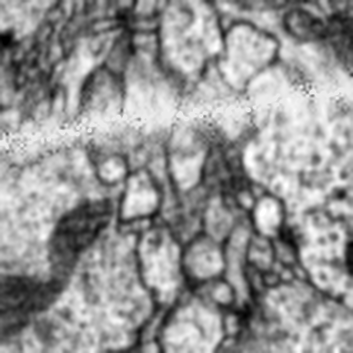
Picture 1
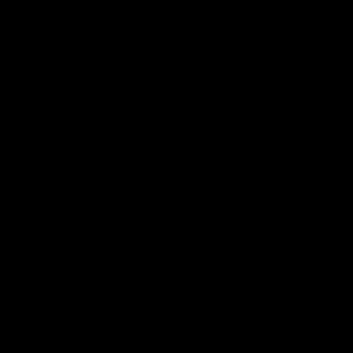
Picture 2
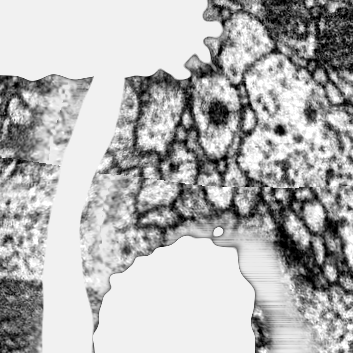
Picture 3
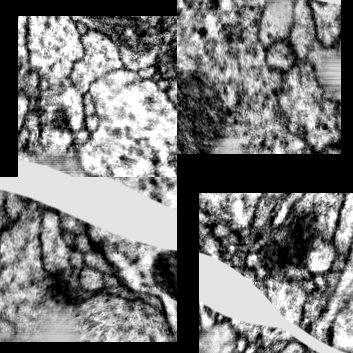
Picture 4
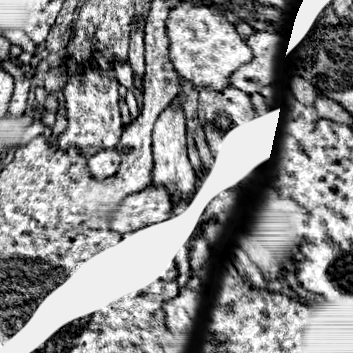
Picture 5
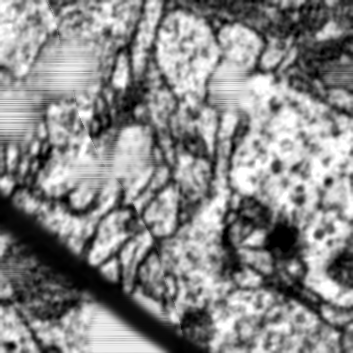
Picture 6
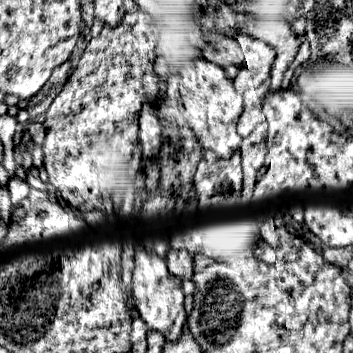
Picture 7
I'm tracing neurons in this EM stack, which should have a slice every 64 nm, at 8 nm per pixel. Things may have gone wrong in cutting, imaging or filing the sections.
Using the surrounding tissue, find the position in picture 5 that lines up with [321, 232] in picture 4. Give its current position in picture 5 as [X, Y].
[116, 42]

